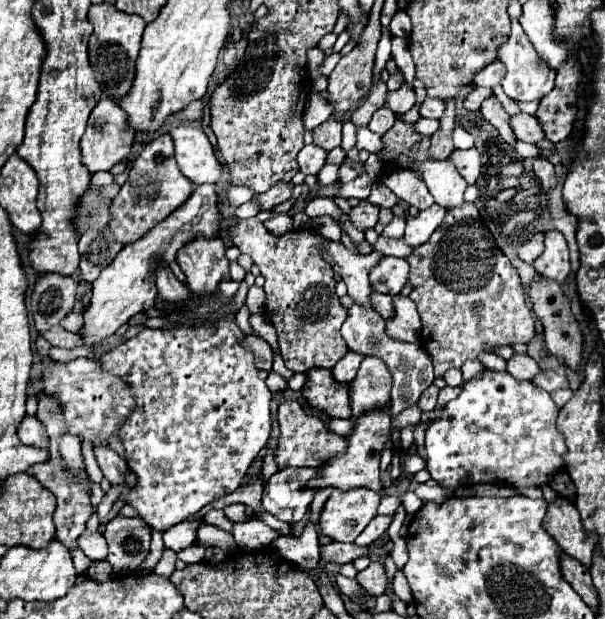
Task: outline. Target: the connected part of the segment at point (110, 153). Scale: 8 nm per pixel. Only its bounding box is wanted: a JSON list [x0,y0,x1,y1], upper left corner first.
[81,98,135,172]

